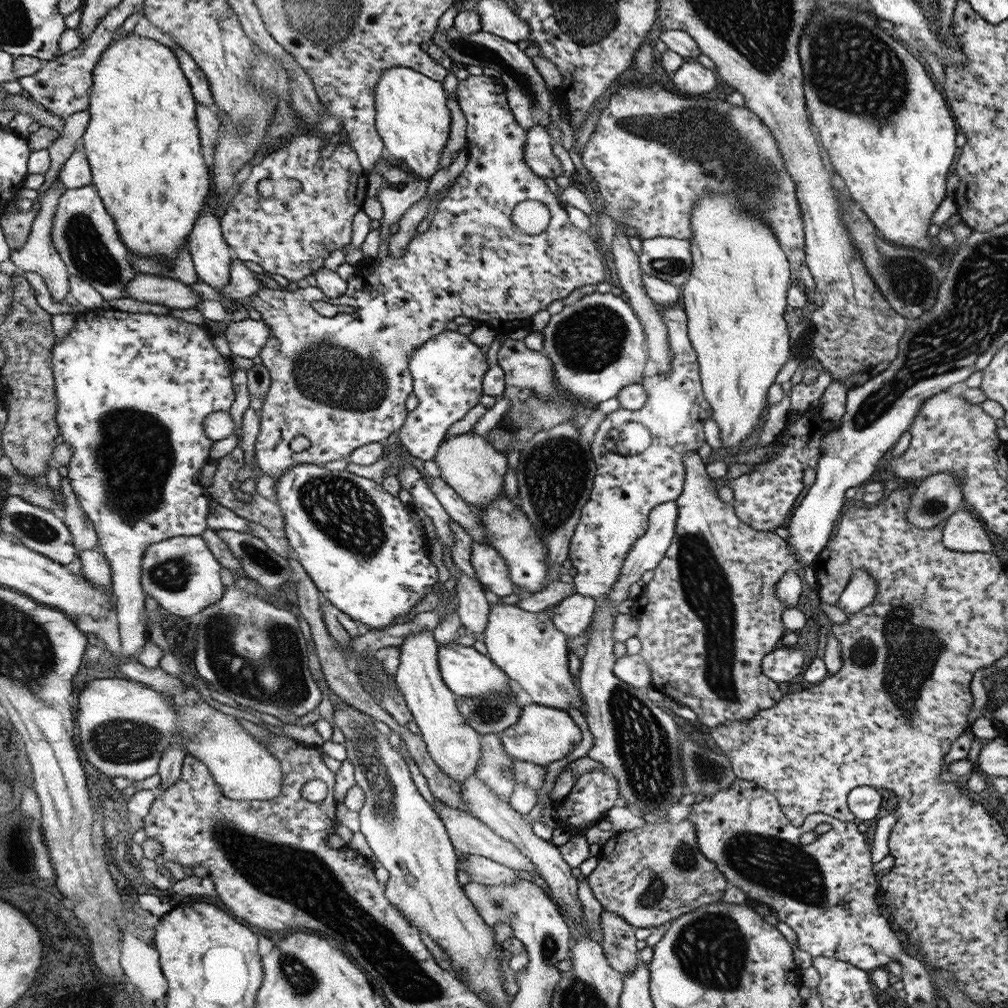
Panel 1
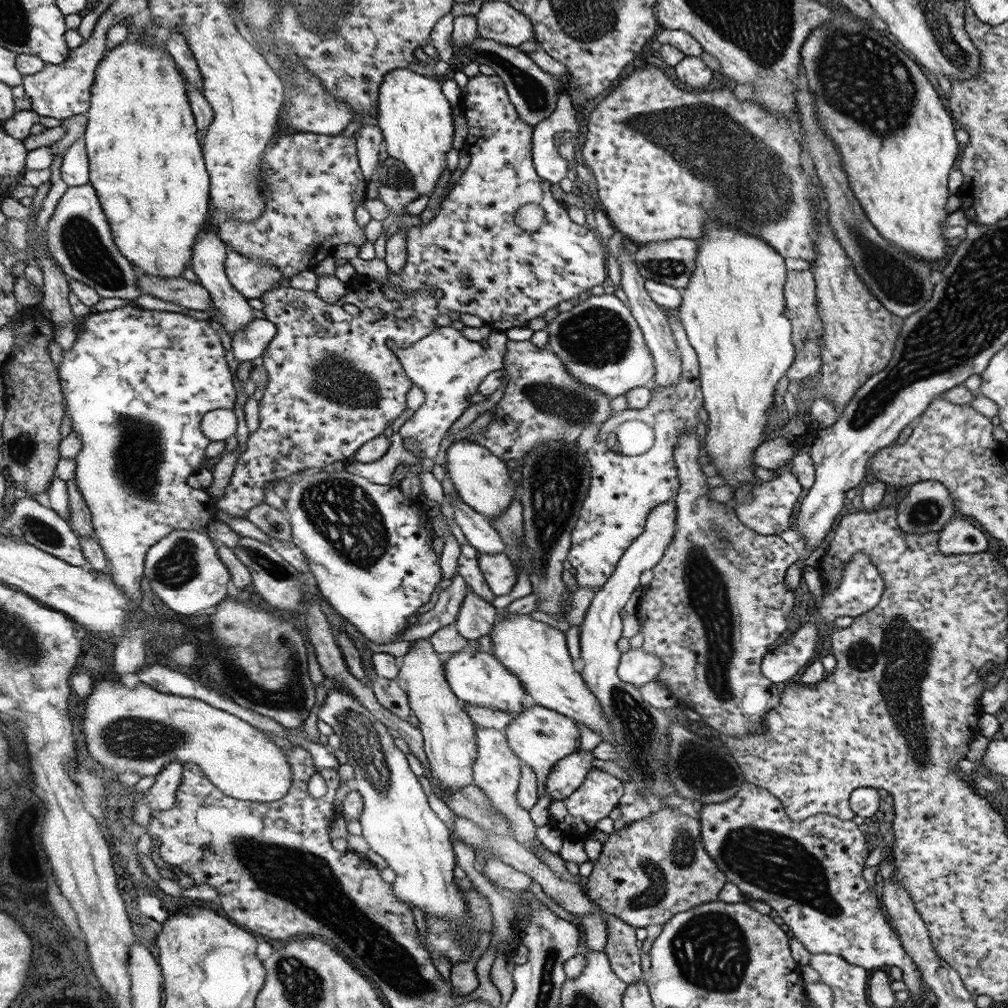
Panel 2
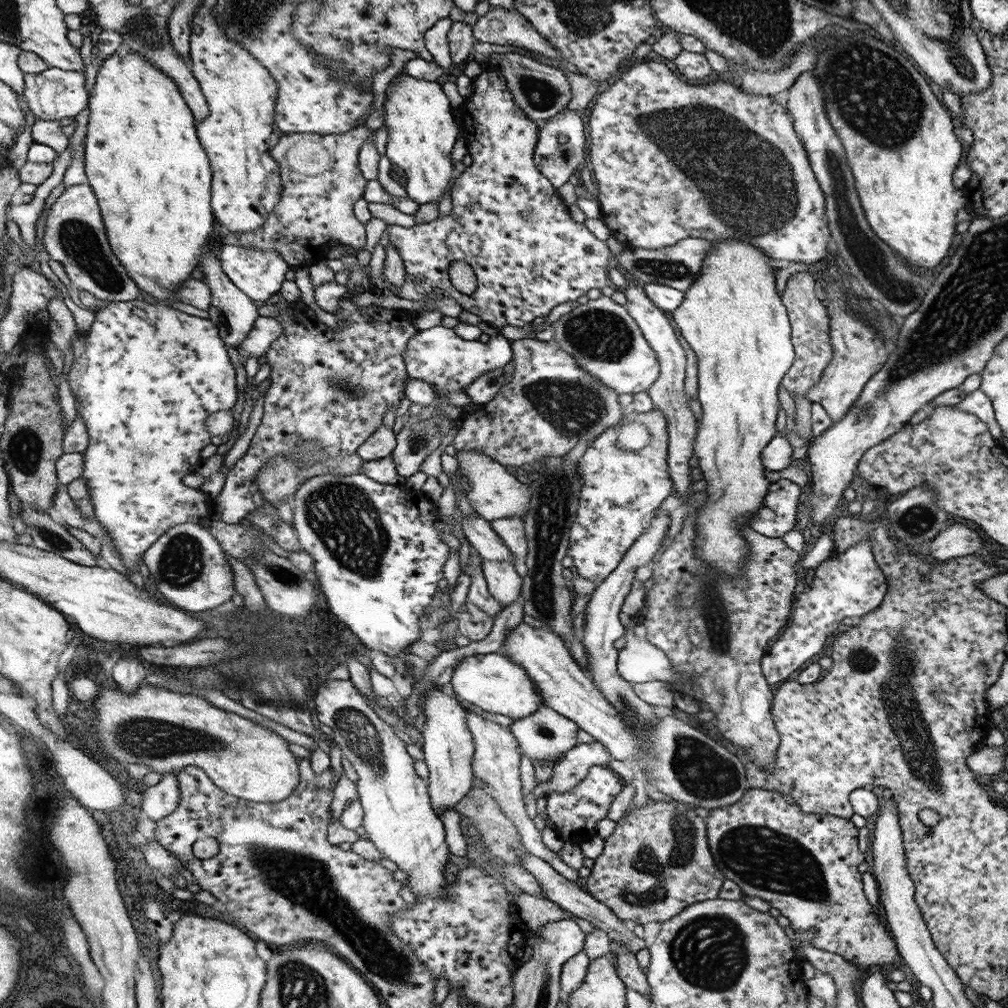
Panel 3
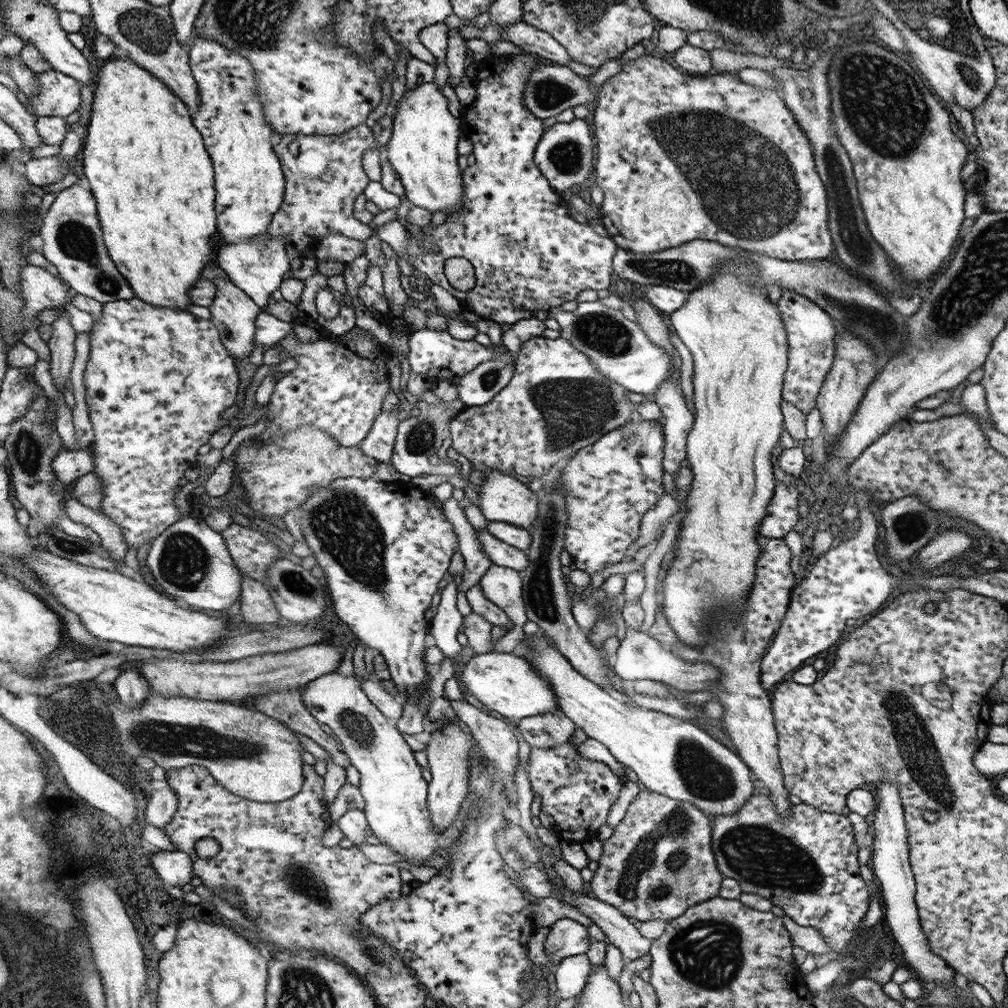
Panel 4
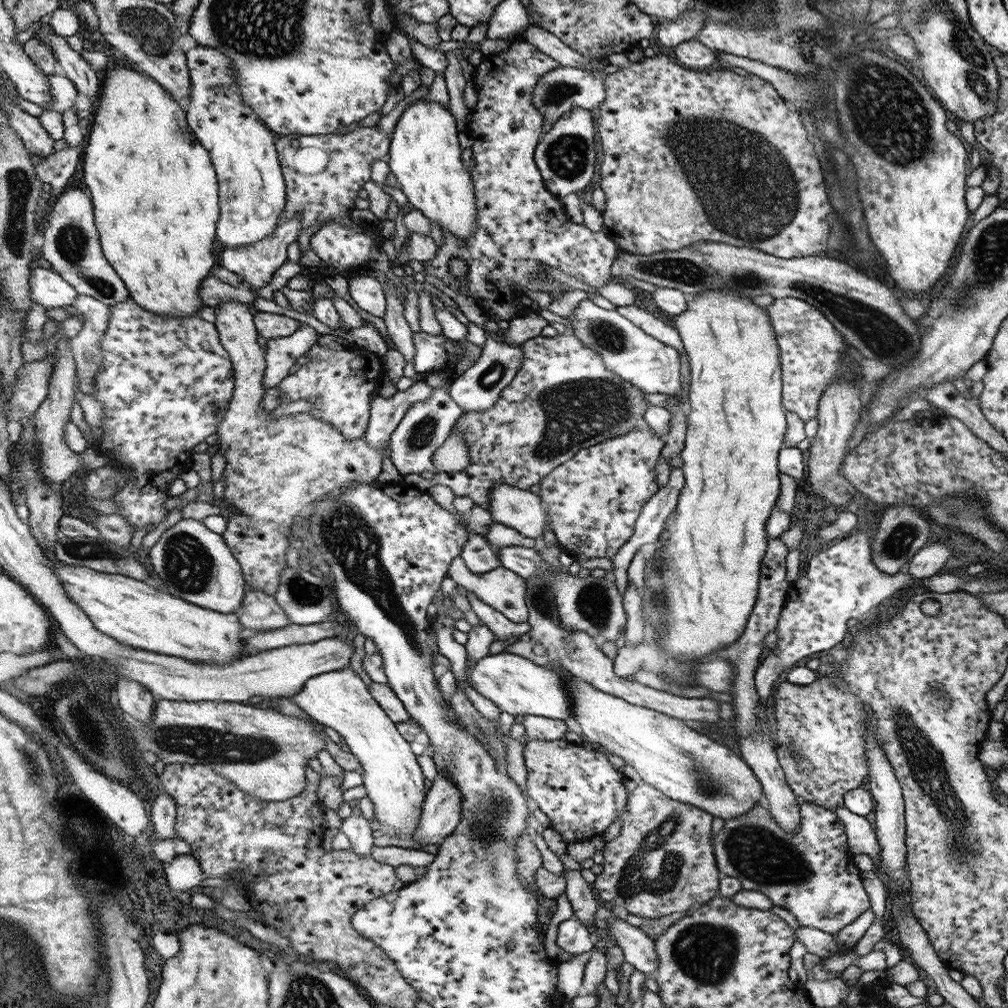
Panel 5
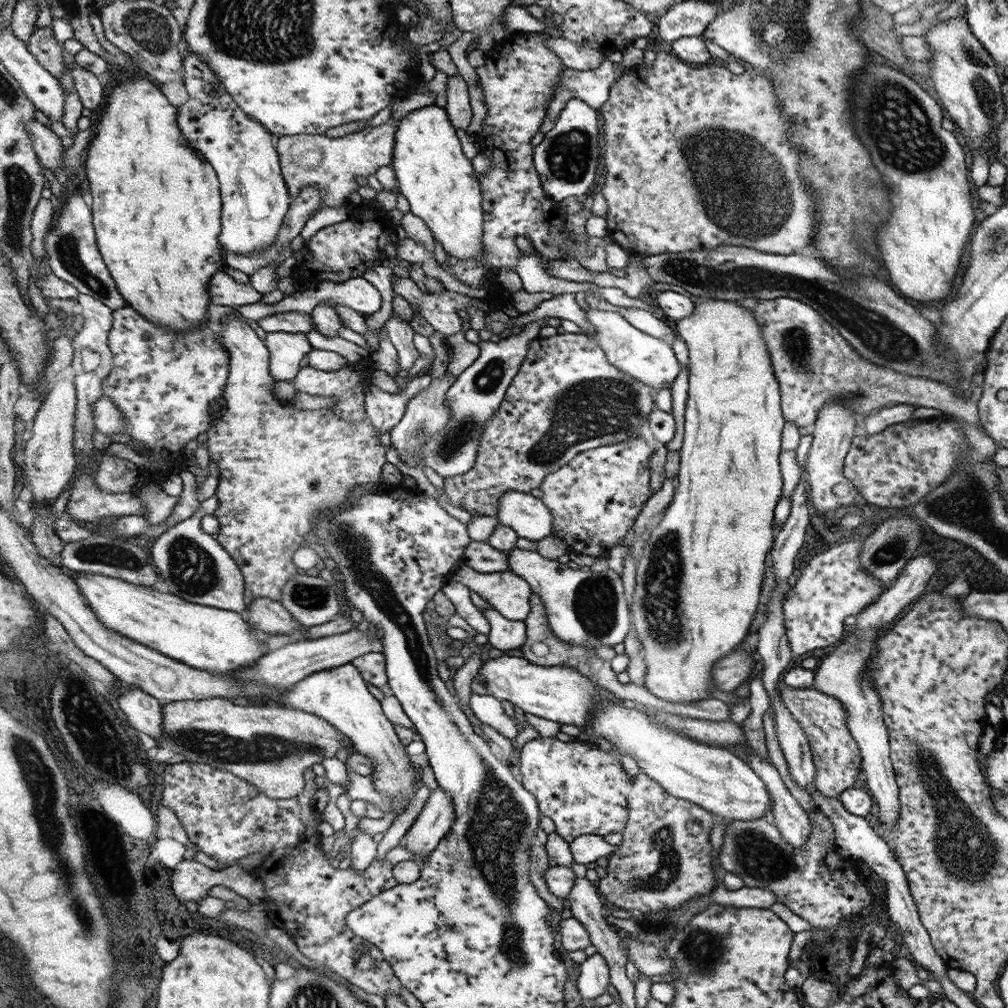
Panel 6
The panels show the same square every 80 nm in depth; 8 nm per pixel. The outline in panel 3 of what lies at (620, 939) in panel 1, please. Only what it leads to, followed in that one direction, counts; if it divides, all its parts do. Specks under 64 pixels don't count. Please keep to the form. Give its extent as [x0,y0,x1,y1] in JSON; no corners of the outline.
[606,941,650,1000]

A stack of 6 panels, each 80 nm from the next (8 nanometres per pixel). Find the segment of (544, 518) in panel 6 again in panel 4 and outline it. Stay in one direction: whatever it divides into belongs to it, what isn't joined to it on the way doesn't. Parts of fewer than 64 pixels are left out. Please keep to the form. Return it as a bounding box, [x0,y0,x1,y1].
[479,470,538,532]

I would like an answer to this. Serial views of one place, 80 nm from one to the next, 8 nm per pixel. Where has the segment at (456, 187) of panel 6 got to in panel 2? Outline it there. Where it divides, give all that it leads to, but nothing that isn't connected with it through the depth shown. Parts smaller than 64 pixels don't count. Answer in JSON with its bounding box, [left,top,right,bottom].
[377,68,455,197]

